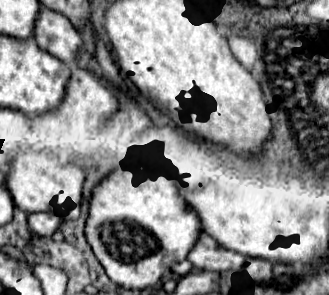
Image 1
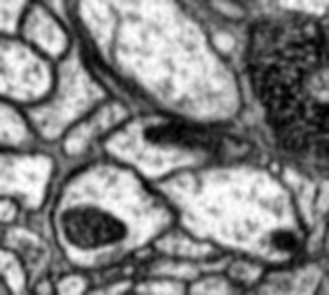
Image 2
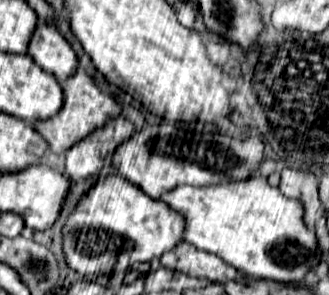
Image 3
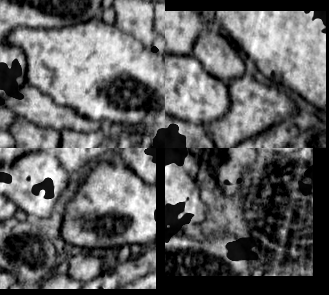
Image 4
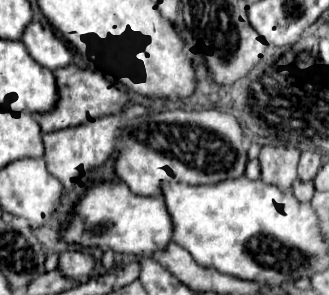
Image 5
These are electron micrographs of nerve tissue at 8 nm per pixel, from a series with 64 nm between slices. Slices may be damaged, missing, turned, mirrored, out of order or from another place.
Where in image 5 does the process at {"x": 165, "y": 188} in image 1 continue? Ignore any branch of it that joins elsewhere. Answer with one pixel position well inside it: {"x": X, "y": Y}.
{"x": 109, "y": 216}

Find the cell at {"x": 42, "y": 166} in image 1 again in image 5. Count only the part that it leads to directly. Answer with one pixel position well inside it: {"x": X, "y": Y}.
{"x": 26, "y": 189}

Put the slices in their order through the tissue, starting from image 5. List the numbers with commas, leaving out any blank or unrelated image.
5, 4, 3, 2, 1

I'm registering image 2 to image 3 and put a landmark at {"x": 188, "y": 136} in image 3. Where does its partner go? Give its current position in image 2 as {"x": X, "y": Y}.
{"x": 187, "y": 123}

